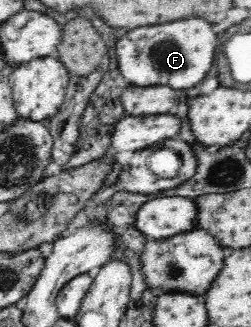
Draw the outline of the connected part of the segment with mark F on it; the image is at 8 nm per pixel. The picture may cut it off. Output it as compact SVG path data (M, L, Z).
M206 18L174 20L156 26L140 26L126 32L118 40L118 66L122 81L136 86L170 86L188 90L201 85L210 68L214 66L214 54L218 48L218 34Z

